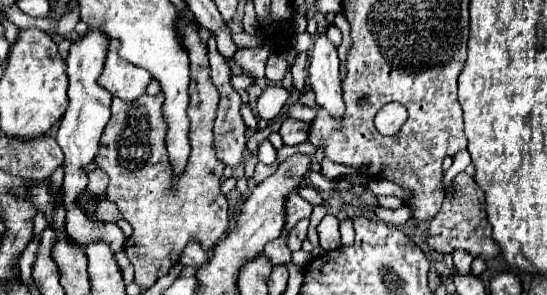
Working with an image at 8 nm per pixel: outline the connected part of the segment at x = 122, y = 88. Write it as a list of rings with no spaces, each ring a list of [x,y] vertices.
[[[110,40],[106,64],[98,78],[98,84],[104,86],[112,96],[122,98],[126,102],[134,102],[142,94],[146,94],[152,76],[146,70],[136,68],[134,64],[122,60],[118,56],[118,46],[120,46],[118,40]]]

